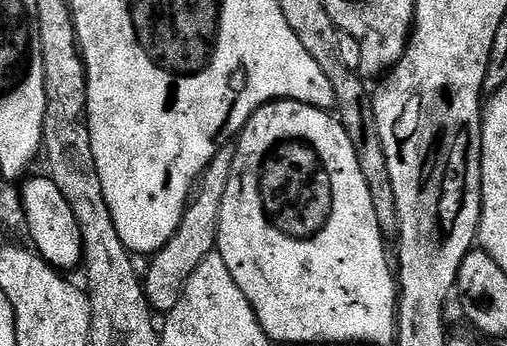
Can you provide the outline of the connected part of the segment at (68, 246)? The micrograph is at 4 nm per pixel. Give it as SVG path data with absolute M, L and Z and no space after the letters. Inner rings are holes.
M49 176L34 177L27 177L20 186L26 217L25 229L30 230L33 249L59 272L70 272L66 270L74 270L77 266L79 269L84 262L80 224L57 184Z

